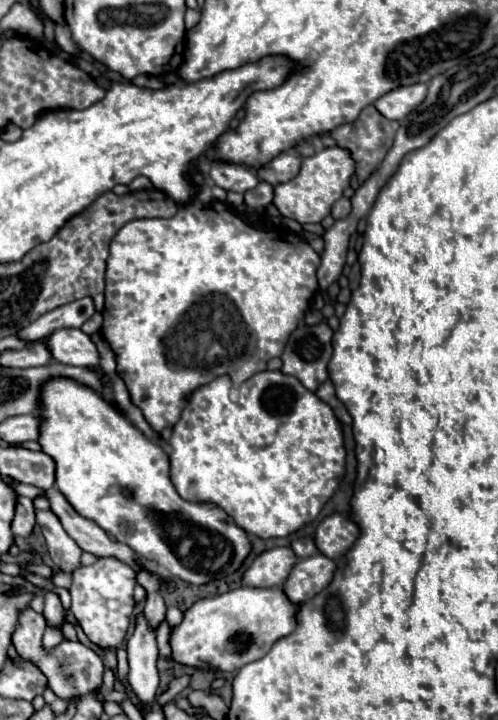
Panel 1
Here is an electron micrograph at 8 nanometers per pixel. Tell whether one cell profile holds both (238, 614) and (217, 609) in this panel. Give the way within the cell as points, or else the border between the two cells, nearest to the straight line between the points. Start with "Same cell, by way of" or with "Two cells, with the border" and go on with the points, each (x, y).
Same cell, by way of (228, 610)

